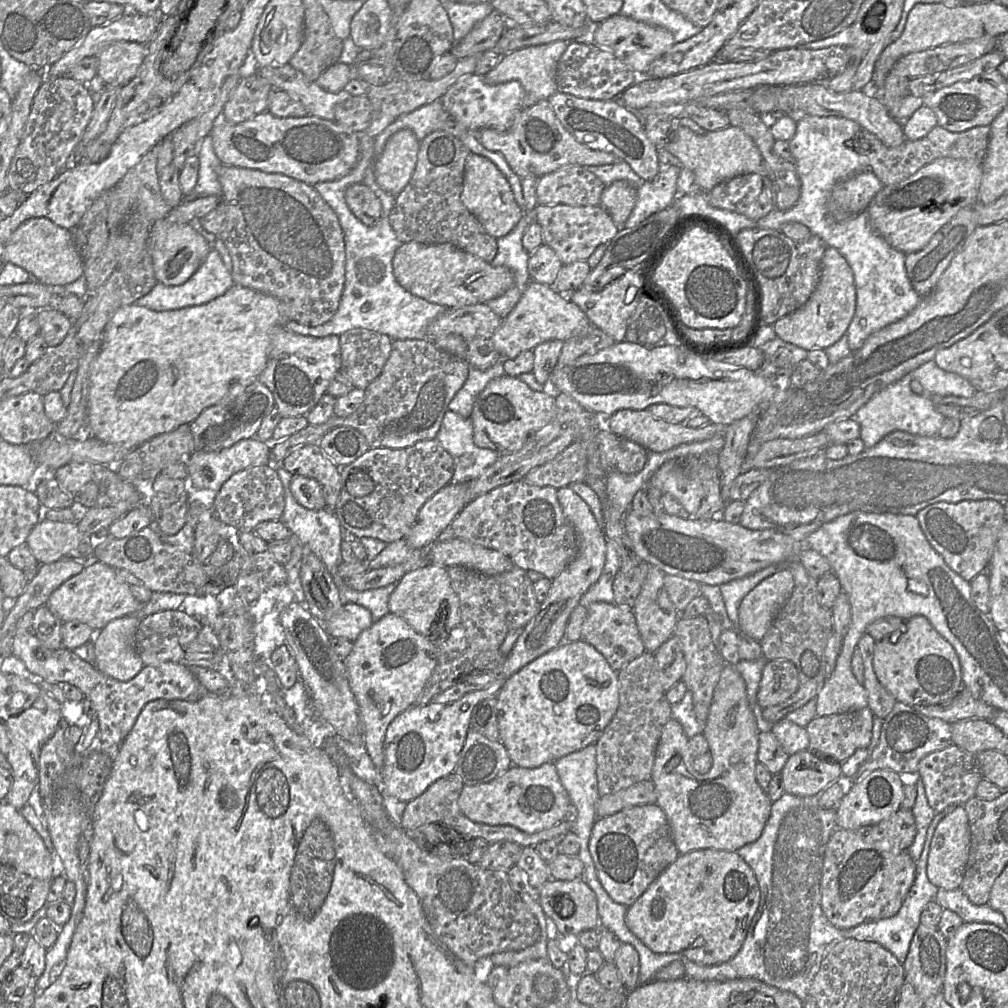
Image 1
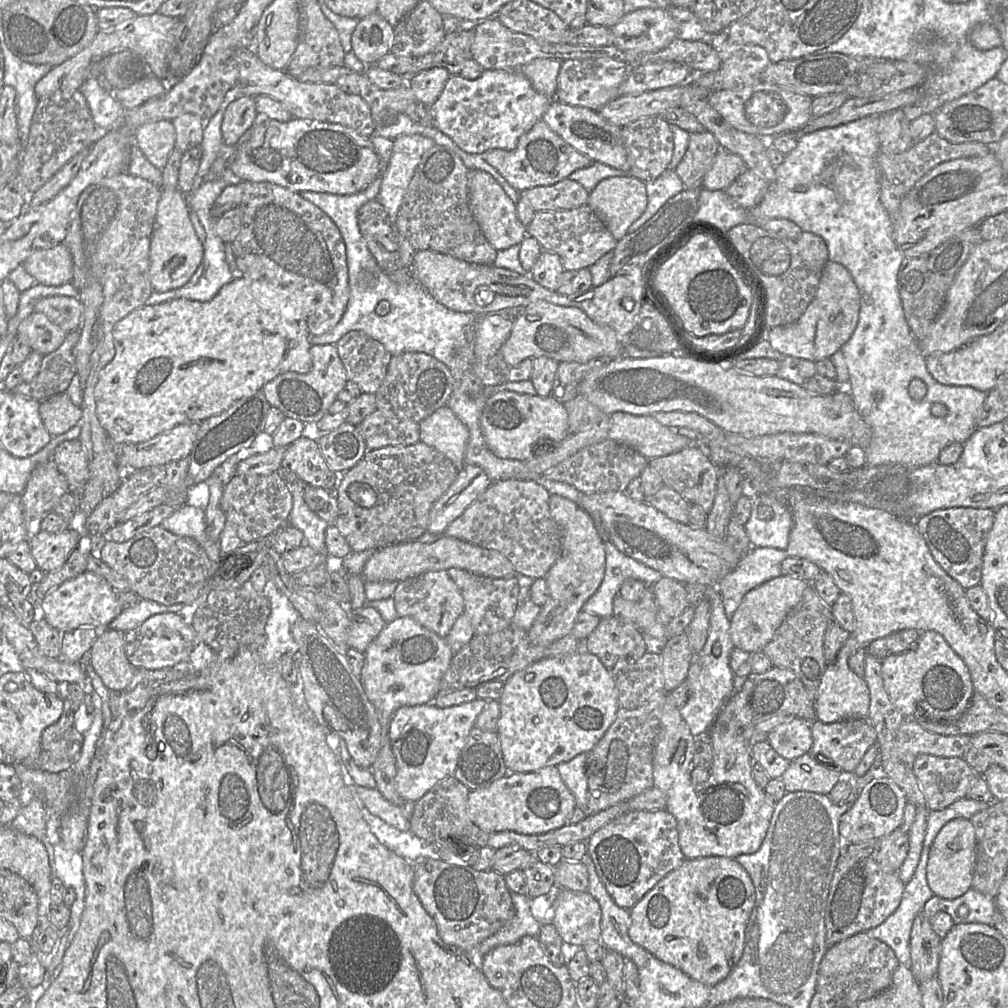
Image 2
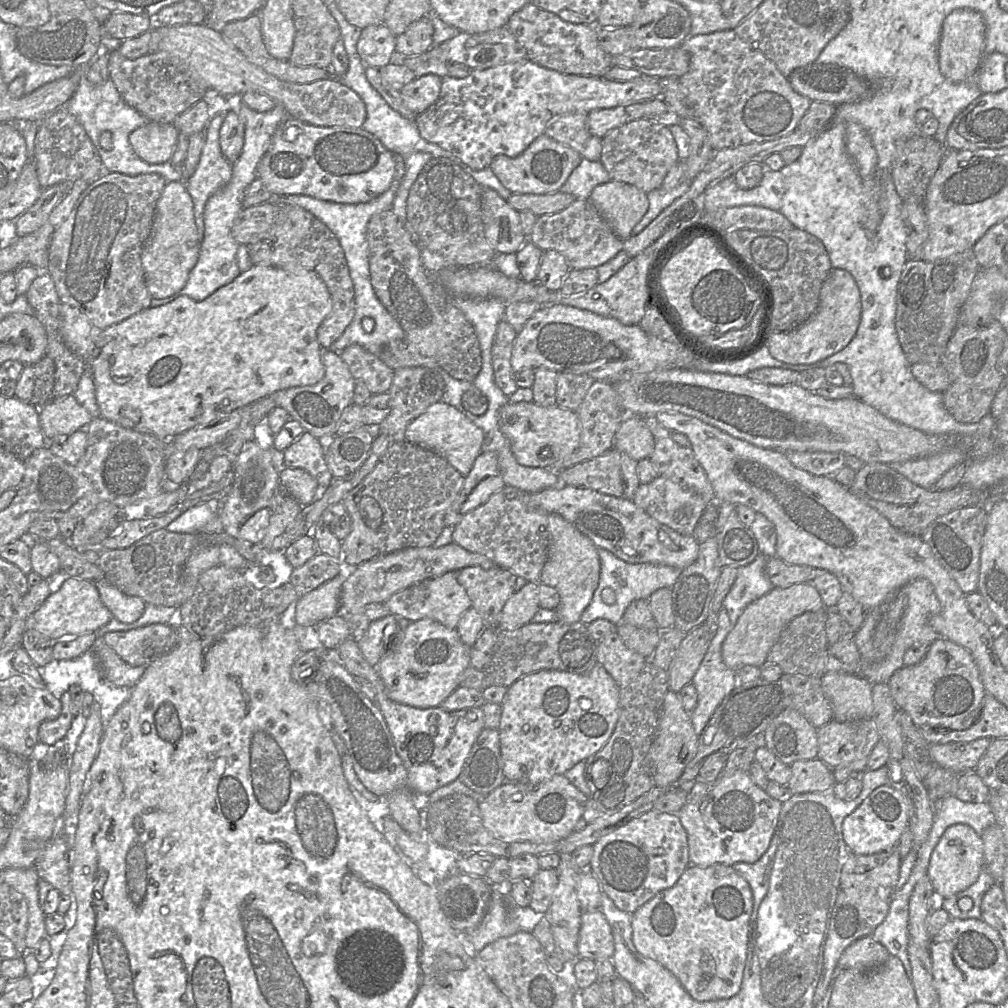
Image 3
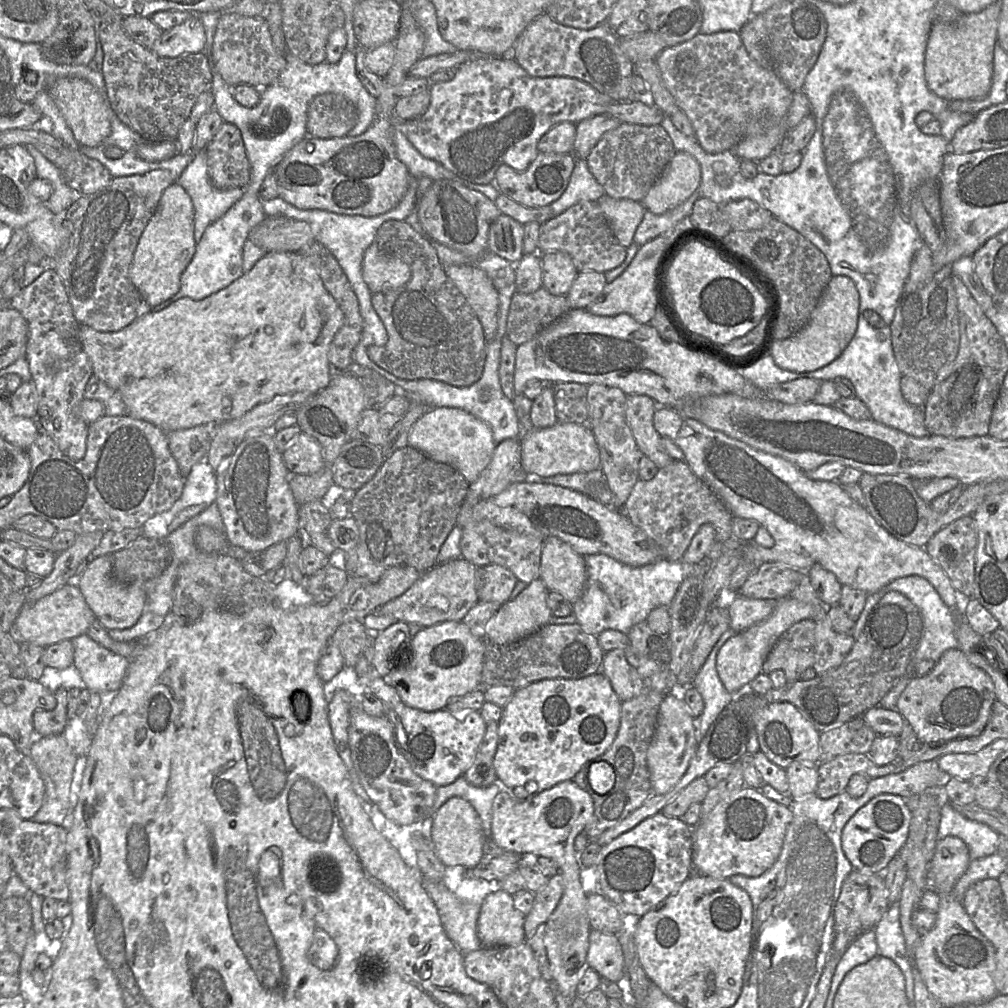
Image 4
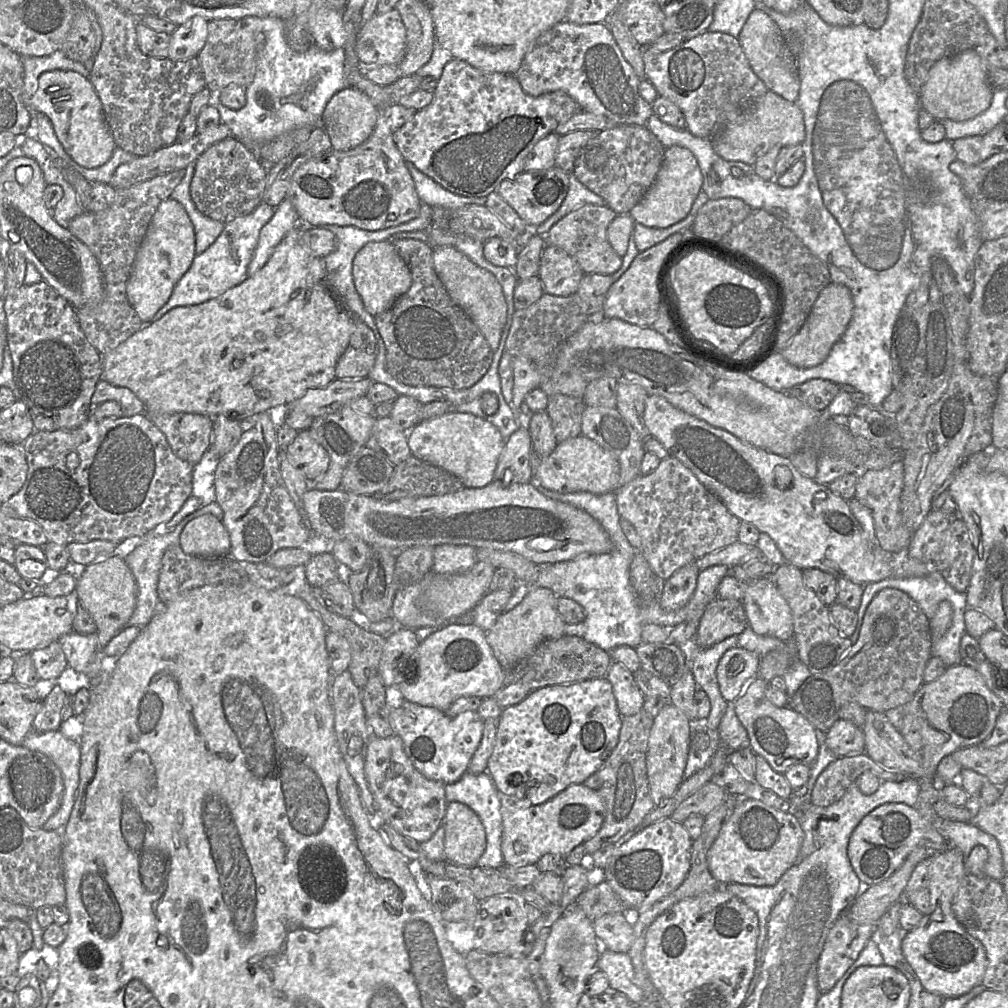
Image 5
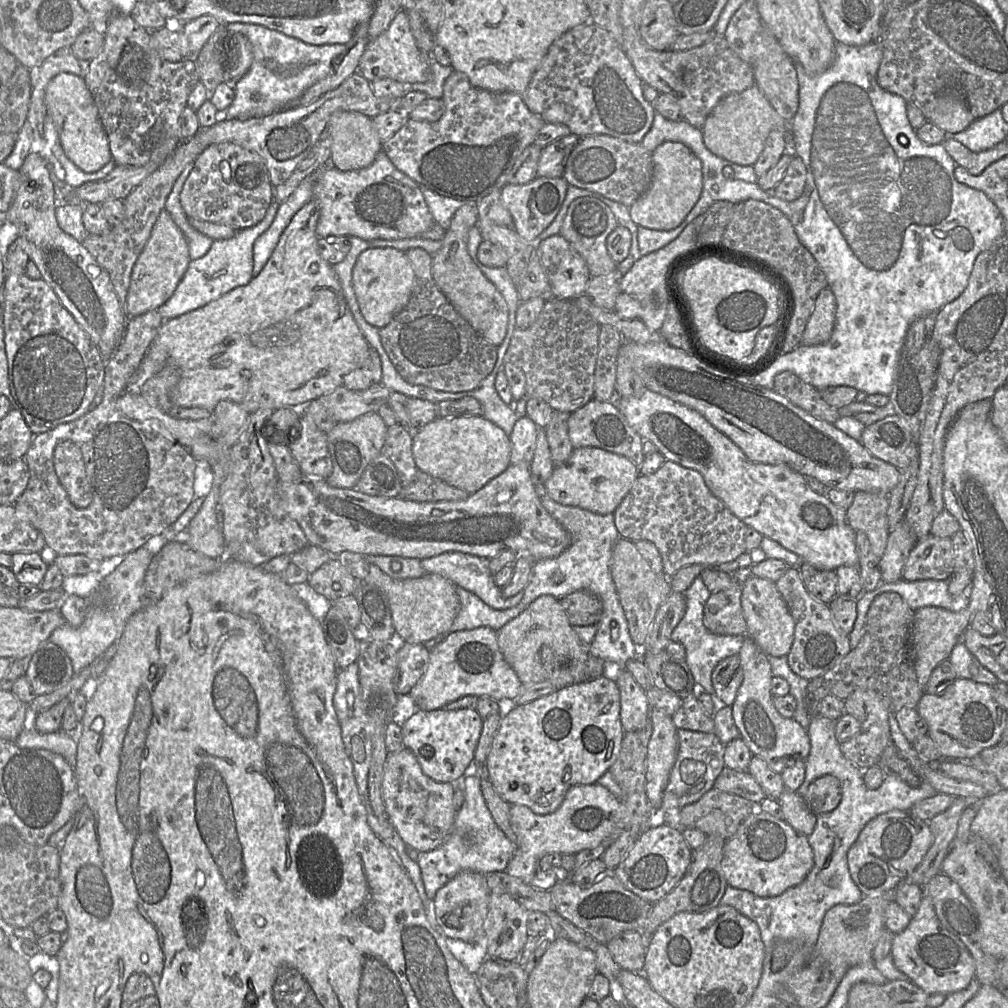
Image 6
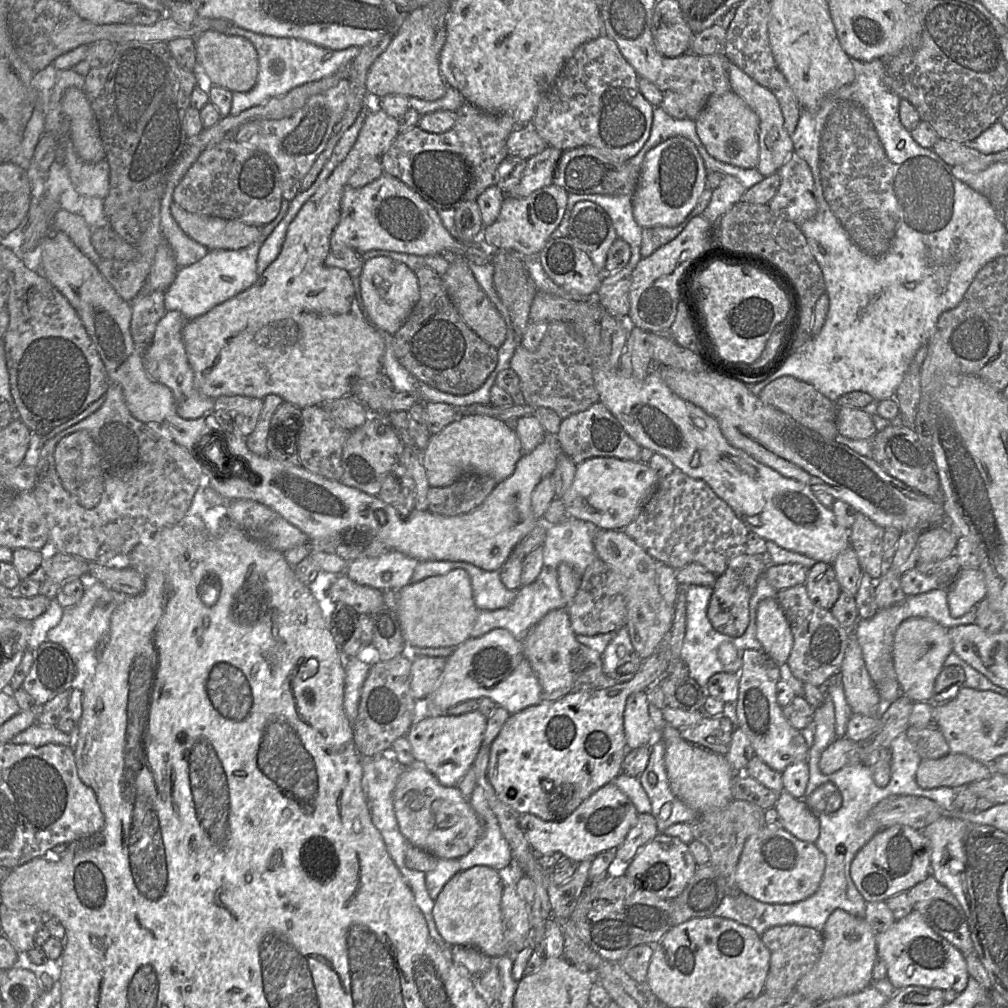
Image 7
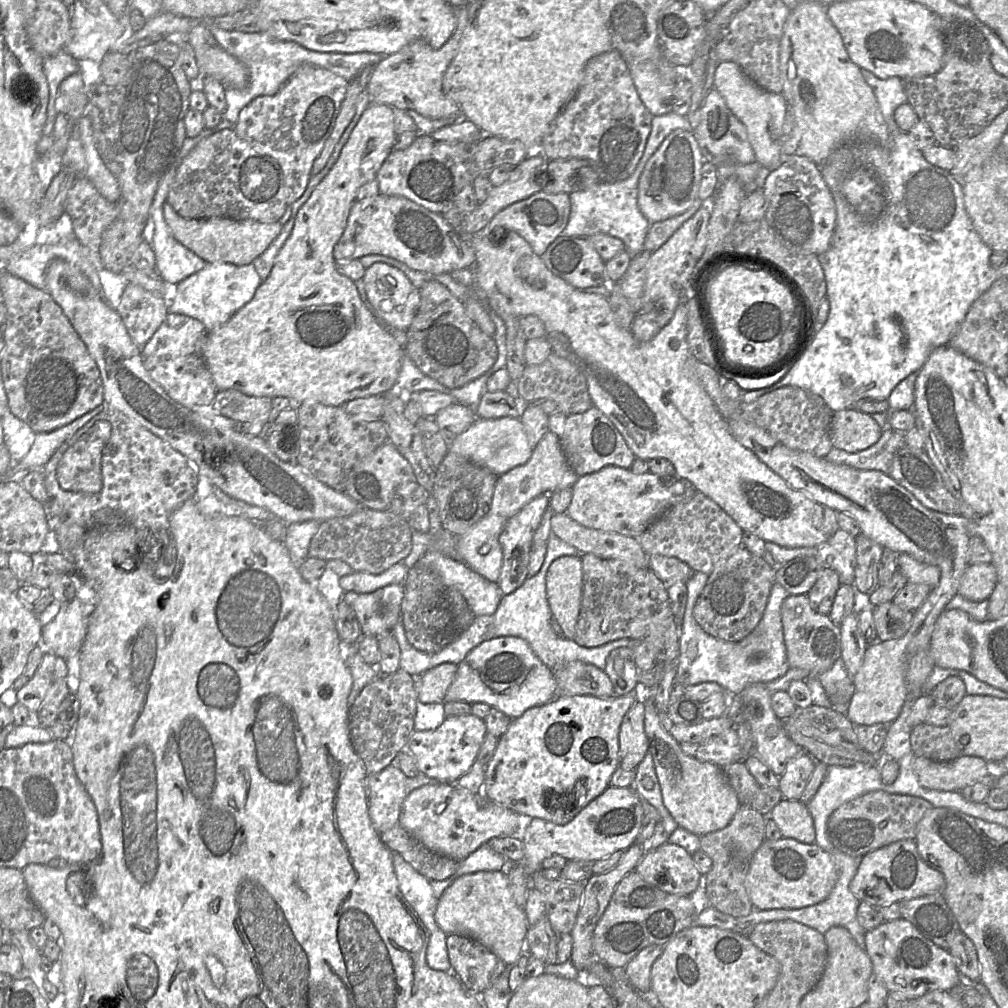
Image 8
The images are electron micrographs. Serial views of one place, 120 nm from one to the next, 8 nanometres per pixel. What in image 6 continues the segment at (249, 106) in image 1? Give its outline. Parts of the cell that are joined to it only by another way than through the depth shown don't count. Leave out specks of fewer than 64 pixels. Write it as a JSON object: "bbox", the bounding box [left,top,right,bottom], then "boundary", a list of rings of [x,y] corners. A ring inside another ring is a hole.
{"bbox":[180,142,274,230],"boundary":[[[231,142],[209,145],[194,161],[194,168],[180,193],[188,217],[240,230],[260,222],[274,201],[274,186],[264,159]]]}

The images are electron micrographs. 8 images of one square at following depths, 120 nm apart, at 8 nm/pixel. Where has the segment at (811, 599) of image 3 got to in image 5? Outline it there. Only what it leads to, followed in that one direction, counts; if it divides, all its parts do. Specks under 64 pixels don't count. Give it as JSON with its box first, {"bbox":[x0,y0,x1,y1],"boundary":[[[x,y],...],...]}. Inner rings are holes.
{"bbox":[716,647,760,702],"boundary":[[[741,647],[728,649],[718,662],[716,677],[719,690],[727,702],[732,702],[746,685],[758,675],[760,657]]]}

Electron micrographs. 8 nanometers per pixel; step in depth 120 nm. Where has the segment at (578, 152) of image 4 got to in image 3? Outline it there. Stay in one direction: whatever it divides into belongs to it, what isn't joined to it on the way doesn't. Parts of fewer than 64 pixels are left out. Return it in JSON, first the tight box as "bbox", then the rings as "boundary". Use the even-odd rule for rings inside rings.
{"bbox":[587,102,645,139],"boundary":[[[640,102],[627,106],[594,110],[587,116],[587,124],[590,133],[602,139],[613,129],[644,117],[645,102]]]}

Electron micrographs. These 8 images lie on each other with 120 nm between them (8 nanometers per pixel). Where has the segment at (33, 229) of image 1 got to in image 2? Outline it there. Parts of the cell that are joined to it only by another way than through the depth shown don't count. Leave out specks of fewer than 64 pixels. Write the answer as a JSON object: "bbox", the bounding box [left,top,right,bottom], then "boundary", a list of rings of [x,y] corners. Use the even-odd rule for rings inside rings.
{"bbox":[22,242,73,286],"boundary":[[[64,242],[48,249],[35,249],[22,265],[43,285],[61,286],[71,283],[73,278],[72,256]]]}

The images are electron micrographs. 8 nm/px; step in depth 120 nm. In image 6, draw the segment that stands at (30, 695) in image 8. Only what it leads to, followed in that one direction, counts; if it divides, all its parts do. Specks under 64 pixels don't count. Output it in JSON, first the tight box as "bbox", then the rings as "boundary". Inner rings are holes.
{"bbox":[26,640,74,696],"boundary":[[[47,640],[28,659],[26,678],[37,696],[64,686],[74,675],[65,651]]]}

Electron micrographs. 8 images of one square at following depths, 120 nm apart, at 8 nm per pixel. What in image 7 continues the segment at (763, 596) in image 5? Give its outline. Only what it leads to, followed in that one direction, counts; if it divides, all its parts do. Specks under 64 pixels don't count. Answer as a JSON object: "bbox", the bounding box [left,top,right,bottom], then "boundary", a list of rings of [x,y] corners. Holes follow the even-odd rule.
{"bbox":[756,598,793,666],"boundary":[[[766,598],[759,603],[756,636],[762,651],[778,666],[787,662],[793,646],[793,634],[777,598]]]}

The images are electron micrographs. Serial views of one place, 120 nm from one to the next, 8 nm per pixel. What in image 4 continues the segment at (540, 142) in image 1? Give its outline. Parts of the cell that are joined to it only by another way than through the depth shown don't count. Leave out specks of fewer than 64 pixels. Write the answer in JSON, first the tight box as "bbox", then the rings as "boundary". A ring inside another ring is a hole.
{"bbox":[494,152,576,208],"boundary":[[[538,152],[536,158],[523,172],[517,172],[508,165],[501,165],[495,174],[494,183],[499,192],[513,201],[530,208],[550,205],[565,191],[576,158],[570,154]]]}

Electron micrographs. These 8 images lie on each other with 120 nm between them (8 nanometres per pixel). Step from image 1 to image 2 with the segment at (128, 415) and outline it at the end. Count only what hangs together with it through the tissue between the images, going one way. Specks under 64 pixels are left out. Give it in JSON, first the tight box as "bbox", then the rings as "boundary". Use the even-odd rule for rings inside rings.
{"bbox":[95,275,312,444],"boundary":[[[241,275],[225,284],[209,301],[177,298],[160,304],[141,306],[119,320],[113,329],[115,355],[99,373],[95,387],[96,414],[103,429],[115,444],[145,442],[181,424],[201,423],[203,420],[226,411],[239,399],[250,397],[278,375],[292,371],[306,374],[312,369],[307,327],[308,297],[289,287],[279,286],[266,280],[254,280]]]}

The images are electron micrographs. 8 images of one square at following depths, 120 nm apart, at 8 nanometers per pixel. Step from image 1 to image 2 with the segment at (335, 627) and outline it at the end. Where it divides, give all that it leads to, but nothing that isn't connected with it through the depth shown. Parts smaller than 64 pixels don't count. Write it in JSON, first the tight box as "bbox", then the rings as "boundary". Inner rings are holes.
{"bbox":[347,606,386,653],"boundary":[[[368,606],[347,611],[349,630],[347,645],[364,653],[386,623],[379,612]]]}

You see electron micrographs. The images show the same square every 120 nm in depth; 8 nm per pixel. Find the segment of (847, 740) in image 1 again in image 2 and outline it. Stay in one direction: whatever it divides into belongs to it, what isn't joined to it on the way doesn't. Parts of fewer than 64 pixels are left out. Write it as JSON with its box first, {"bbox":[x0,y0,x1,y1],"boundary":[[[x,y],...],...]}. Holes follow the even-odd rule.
{"bbox":[810,717,876,773],"boundary":[[[868,717],[842,719],[833,723],[823,723],[818,719],[811,722],[813,745],[810,754],[819,762],[851,773],[860,763],[866,751],[876,743],[876,730]]]}

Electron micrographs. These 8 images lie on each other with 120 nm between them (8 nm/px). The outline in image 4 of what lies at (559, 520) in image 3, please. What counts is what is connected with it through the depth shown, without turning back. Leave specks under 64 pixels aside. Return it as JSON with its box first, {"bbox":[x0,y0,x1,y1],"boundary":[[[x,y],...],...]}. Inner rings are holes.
{"bbox":[540,536,586,605],"boundary":[[[548,536],[541,552],[540,579],[548,591],[559,593],[573,605],[586,587],[584,557],[561,539]]]}

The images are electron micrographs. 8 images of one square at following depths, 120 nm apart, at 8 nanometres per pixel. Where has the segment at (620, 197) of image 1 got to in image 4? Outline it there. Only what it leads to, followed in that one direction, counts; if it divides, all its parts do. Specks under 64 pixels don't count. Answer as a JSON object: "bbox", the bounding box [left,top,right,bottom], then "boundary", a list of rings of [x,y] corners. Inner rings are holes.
{"bbox":[597,194,646,248],"boundary":[[[606,194],[597,202],[619,244],[624,248],[629,247],[646,211],[644,206],[641,202],[614,199]]]}

